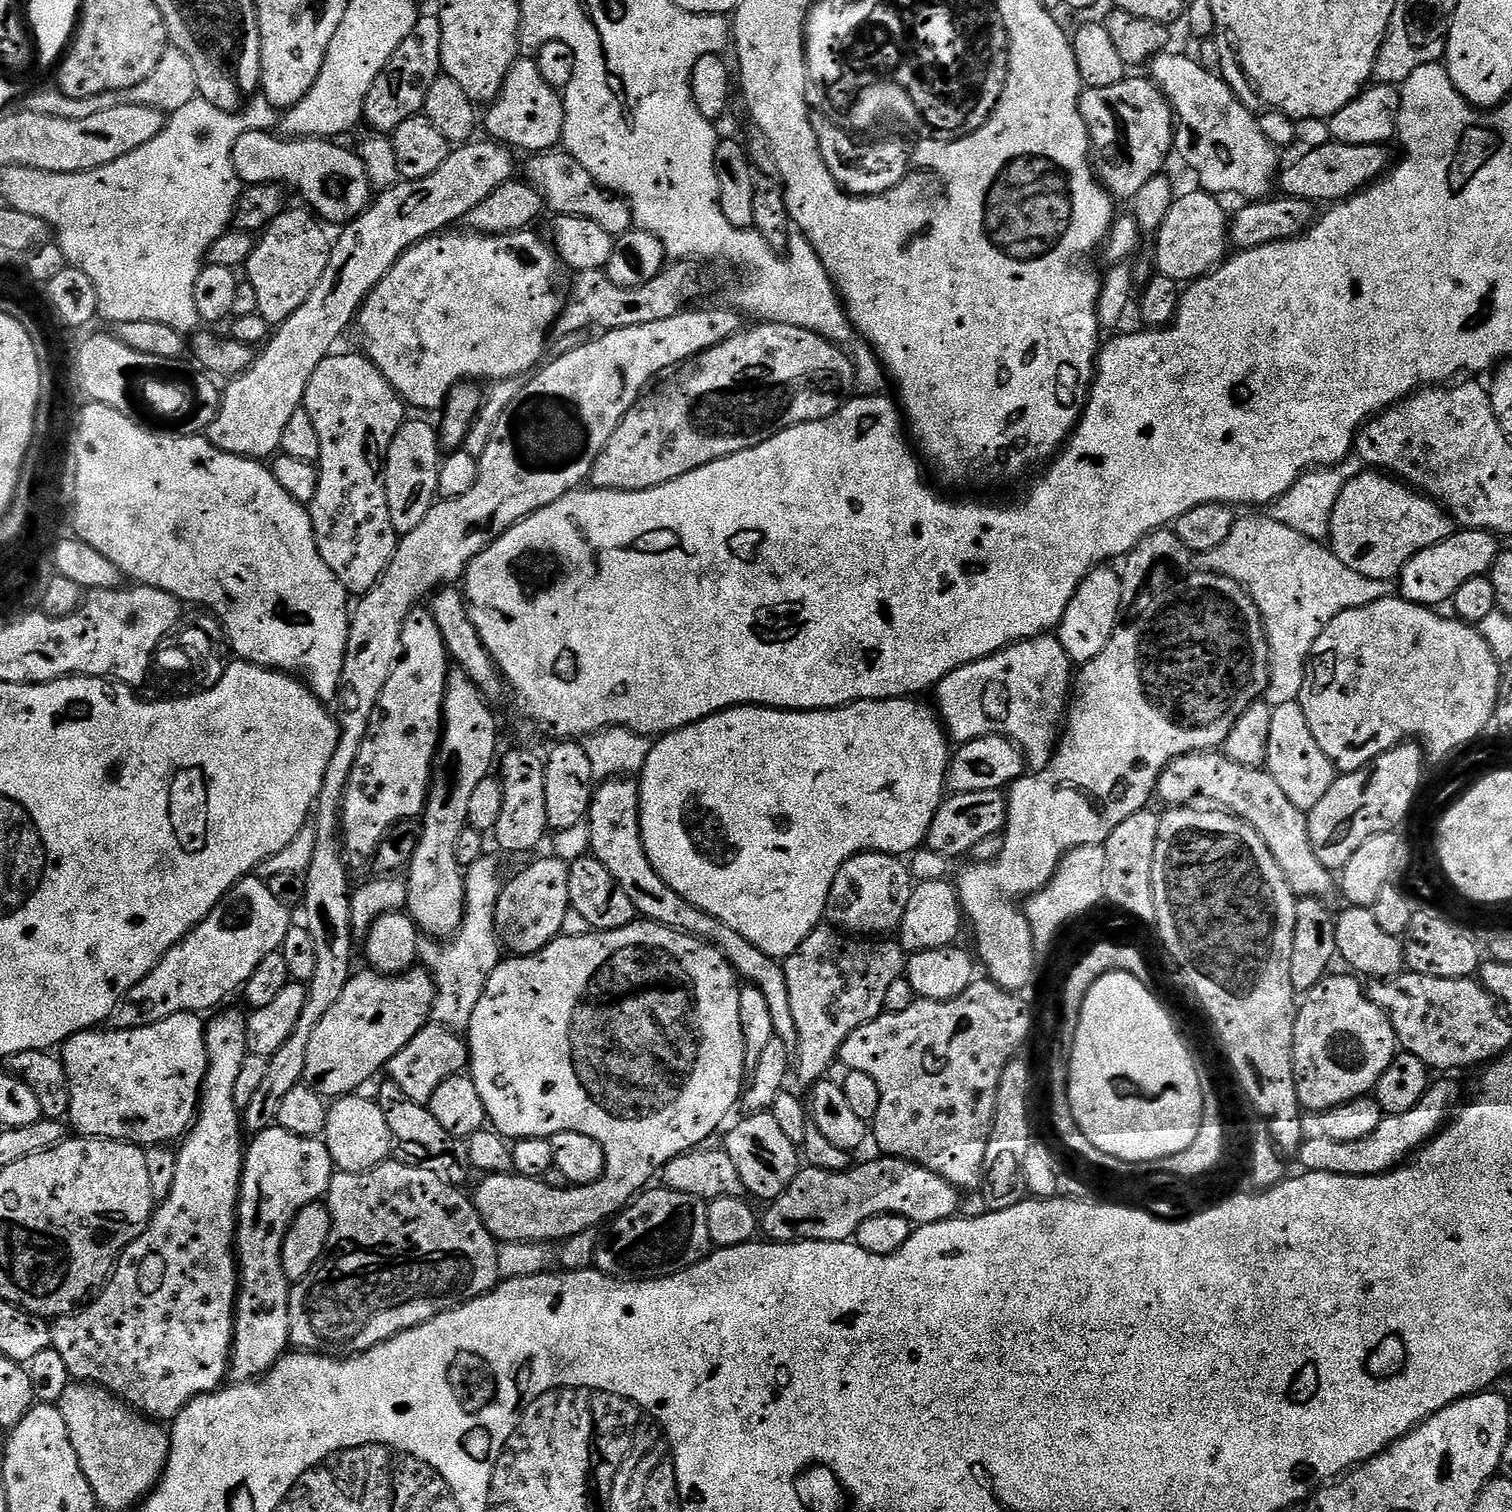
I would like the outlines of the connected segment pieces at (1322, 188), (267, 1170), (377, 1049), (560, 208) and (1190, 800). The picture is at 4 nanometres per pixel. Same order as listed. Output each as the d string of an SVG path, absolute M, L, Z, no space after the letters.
M1329 142L1326 146L1309 148L1297 164L1292 164L1285 172L1283 169L1279 173L1279 191L1285 196L1297 196L1313 202L1346 200L1349 196L1355 196L1361 188L1367 188L1385 175L1386 165L1389 163L1388 150L1383 144L1350 146L1335 142Z
M275 1126L264 1128L251 1137L244 1153L244 1174L240 1179L240 1210L236 1221L236 1259L240 1273L240 1291L236 1297L236 1333L232 1339L232 1359L228 1376L235 1383L258 1380L289 1351L290 1281L282 1266L282 1246L294 1218L306 1206L323 1201L332 1181L334 1165L323 1139L290 1134Z
M413 966L394 976L367 971L350 977L338 1002L310 1034L303 1083L322 1097L339 1098L363 1089L360 1087L371 1076L381 1075L390 1058L432 1020L436 983L427 968Z
M563 150L541 152L533 155L528 164L526 179L533 184L542 194L545 205L553 208L556 216L577 216L578 218L590 218L590 222L598 222L606 234L613 238L633 231L632 207L627 199L617 196L615 192L609 192L594 178L590 178L590 170L582 166L571 154Z
M1220 750L1191 752L1166 765L1160 779L1156 781L1155 795L1161 796L1168 806L1192 806L1201 796L1204 799L1201 801L1211 802L1223 811L1248 821L1252 828L1258 830L1274 854L1278 866L1282 866L1282 874L1286 874L1286 882L1290 882L1290 890L1297 898L1328 898L1332 888L1334 892L1333 873L1322 866L1322 862L1318 862L1318 854L1314 854L1314 846L1310 846L1307 815L1301 808L1294 806L1290 798L1286 798L1278 782L1274 782L1274 778L1263 767L1247 768L1229 760Z

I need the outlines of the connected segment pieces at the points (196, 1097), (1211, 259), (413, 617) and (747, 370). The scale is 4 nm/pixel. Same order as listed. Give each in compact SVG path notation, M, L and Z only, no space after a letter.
M179 1012L162 1022L154 1022L150 1026L142 1026L141 1028L109 1027L107 1029L108 1032L100 1031L104 1030L76 1032L72 1037L64 1041L62 1045L64 1069L66 1070L66 1078L70 1082L70 1110L68 1111L66 1120L70 1125L71 1131L84 1138L122 1140L141 1146L168 1146L173 1142L179 1141L187 1133L188 1129L196 1123L200 1106L200 1088L204 1084L206 1070L208 1069L208 1055L206 1054L206 1042L204 1041L206 1031L205 1021L197 1013Z
M1195 190L1177 195L1170 206L1166 222L1155 233L1156 269L1162 276L1169 276L1178 282L1191 282L1207 276L1213 268L1224 263L1230 249L1230 216L1224 213L1217 197L1211 192Z
M418 606L406 614L400 656L396 659L394 670L390 670L390 678L386 678L386 686L382 686L374 714L370 714L370 726L366 730L362 750L358 750L358 762L354 762L354 770L350 770L344 807L340 809L342 843L345 853L353 861L371 861L392 827L393 831L405 822L415 821L423 813L428 801L428 787L432 785L432 766L436 763L444 730L444 695L448 689L449 671L450 657L446 642L442 638L442 630L438 630L438 622L434 622L432 609Z
M756 322L753 324L755 325L752 329L749 327L747 330L735 332L733 336L726 338L726 342L722 342L717 348L711 348L700 353L683 369L685 372L665 392L660 392L657 396L645 395L636 401L636 405L622 418L618 430L614 430L610 442L606 442L602 454L598 454L598 458L592 467L591 487L613 488L619 492L637 492L647 488L657 488L666 482L674 482L674 478L682 478L682 474L690 474L710 462L721 460L727 456L738 454L747 448L758 446L762 442L769 440L771 436L778 435L782 430L793 428L799 424L809 424L810 422L824 420L827 416L835 414L853 395L856 386L856 366L852 357L847 356L838 345L830 343L824 336L814 334L810 330L802 330L798 326L770 324L767 322Z

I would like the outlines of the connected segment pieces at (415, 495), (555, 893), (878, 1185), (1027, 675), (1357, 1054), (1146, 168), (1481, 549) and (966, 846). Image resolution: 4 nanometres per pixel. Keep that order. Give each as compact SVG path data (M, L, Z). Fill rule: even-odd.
M405 419L390 442L388 461L384 463L386 502L390 506L390 522L398 534L414 530L437 503L441 463L442 445L437 429L424 420Z
M547 854L541 860L522 869L512 881L505 883L496 903L496 935L503 947L513 956L532 956L565 931L564 923L570 917L570 864L555 854Z
M881 1155L880 1160L868 1160L865 1164L849 1167L842 1172L827 1172L811 1166L801 1167L794 1182L786 1186L784 1193L767 1205L762 1212L762 1232L769 1241L782 1244L796 1244L799 1240L821 1240L822 1242L845 1242L855 1237L856 1231L875 1216L901 1216L913 1226L933 1224L951 1220L960 1208L961 1189L954 1187L946 1178L926 1170L921 1164L903 1160L897 1156Z
M1045 634L1009 644L978 662L958 666L936 684L934 708L957 745L983 736L1007 736L1022 749L1027 767L1039 770L1051 762L1056 751L1073 684L1074 665L1059 635Z
M1329 974L1303 993L1296 1013L1292 1065L1301 1109L1329 1112L1373 1091L1398 1054L1396 1031L1388 1015L1369 998L1355 975Z
M1136 76L1125 78L1118 86L1084 88L1080 113L1092 139L1094 171L1117 201L1131 201L1150 178L1165 171L1164 159L1174 152L1176 120L1171 101L1155 80Z
M1478 528L1453 531L1448 539L1414 554L1414 558L1406 562L1398 577L1399 595L1411 604L1447 605L1458 586L1470 582L1470 578L1475 576L1488 576L1491 573L1492 563L1502 550L1501 545L1496 545L1496 540L1493 533Z
M1001 789L974 790L949 795L934 814L926 848L949 858L972 854L980 843L999 837L1008 822L1008 797Z

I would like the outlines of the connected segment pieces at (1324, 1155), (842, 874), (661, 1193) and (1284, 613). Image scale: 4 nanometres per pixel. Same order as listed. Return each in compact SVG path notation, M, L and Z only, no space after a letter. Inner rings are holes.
M1440 1078L1437 1084L1436 1081L1429 1083L1427 1094L1422 1098L1422 1102L1418 1102L1418 1106L1414 1106L1414 1110L1406 1110L1406 1114L1385 1116L1382 1122L1378 1122L1378 1130L1374 1130L1374 1134L1366 1134L1366 1138L1358 1138L1358 1142L1334 1142L1322 1134L1316 1134L1313 1140L1312 1137L1305 1139L1304 1143L1300 1145L1298 1153L1301 1169L1304 1172L1342 1174L1343 1176L1383 1176L1385 1172L1399 1168L1409 1157L1419 1152L1448 1123L1453 1115L1454 1109L1457 1107L1456 1084L1448 1079L1452 1078Z
M863 852L850 858L838 870L827 900L827 921L843 931L862 936L878 936L895 931L906 912L914 879L903 859L881 852Z
M667 1186L656 1187L649 1187L639 1193L636 1199L607 1225L608 1233L605 1231L600 1237L600 1243L596 1245L595 1267L599 1271L621 1280L660 1280L663 1276L673 1276L693 1268L698 1261L709 1255L713 1242L710 1238L707 1203Z
M1270 514L1241 515L1230 530L1226 542L1222 542L1222 546L1214 550L1203 553L1202 560L1204 560L1203 567L1207 571L1228 576L1244 585L1252 595L1252 601L1258 606L1260 617L1264 619L1264 632L1268 635L1270 653L1268 689L1265 690L1262 700L1272 708L1282 706L1286 702L1299 701L1302 686L1306 682L1308 657L1312 655L1314 642L1318 642L1318 634L1322 634L1322 630L1330 626L1330 622L1339 612L1358 606L1370 606L1370 602L1378 602L1384 596L1393 595L1394 592L1393 581L1366 578L1366 574L1350 570L1350 566L1342 563L1331 547L1292 530L1282 522L1276 521Z

